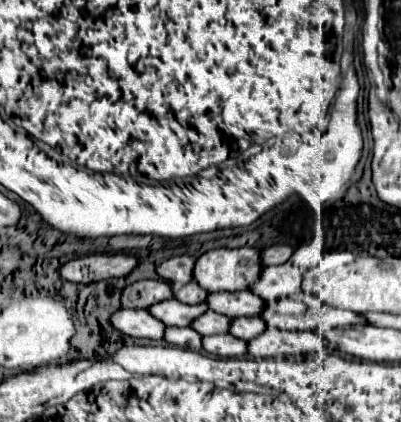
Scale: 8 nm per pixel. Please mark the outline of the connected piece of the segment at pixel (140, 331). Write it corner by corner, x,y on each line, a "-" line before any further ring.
120,310
112,316
112,326
126,336
162,340
164,338
164,322
156,320
148,310

